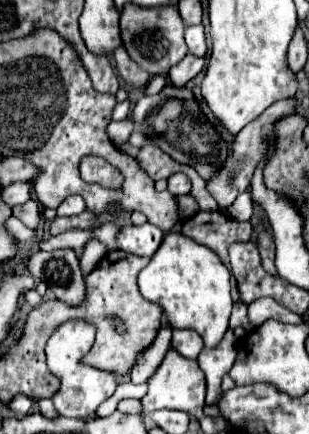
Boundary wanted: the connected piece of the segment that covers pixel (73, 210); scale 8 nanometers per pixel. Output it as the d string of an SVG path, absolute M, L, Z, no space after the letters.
M68 196L60 206L58 206L58 216L76 216L86 208L84 200L80 196Z

